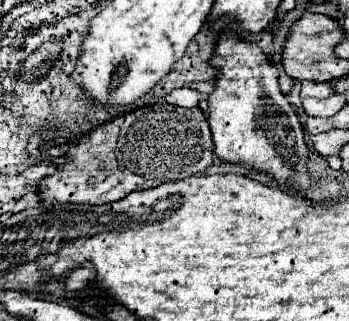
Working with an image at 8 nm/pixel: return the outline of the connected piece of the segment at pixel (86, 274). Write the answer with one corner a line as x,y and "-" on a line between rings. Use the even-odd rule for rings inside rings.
82,266
80,270
74,270
72,274
68,274
68,292
76,292
80,290
80,286
84,286
84,282
88,282
88,278
92,278
92,266

